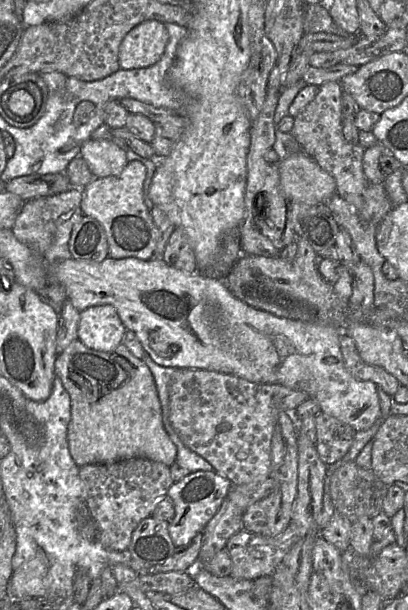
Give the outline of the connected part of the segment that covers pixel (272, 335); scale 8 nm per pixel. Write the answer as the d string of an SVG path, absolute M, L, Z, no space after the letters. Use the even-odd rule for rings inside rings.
M107 257L102 262L90 260L77 260L73 258L58 261L54 268L55 278L64 286L67 299L79 311L88 307L99 305L112 305L126 330L133 331L138 337L143 350L158 365L177 369L203 369L215 371L223 374L230 374L255 384L280 384L287 388L304 392L309 399L316 401L320 411L330 415L345 424L351 426L356 432L370 428L380 417L381 409L377 385L371 381L357 379L346 368L340 351L339 338L343 332L343 327L334 323L306 323L274 316L268 312L257 310L234 297L228 290L224 278L212 278L201 273L186 273L182 270L171 267L161 258L153 257L149 261L140 260L134 257L123 259L112 259Z

